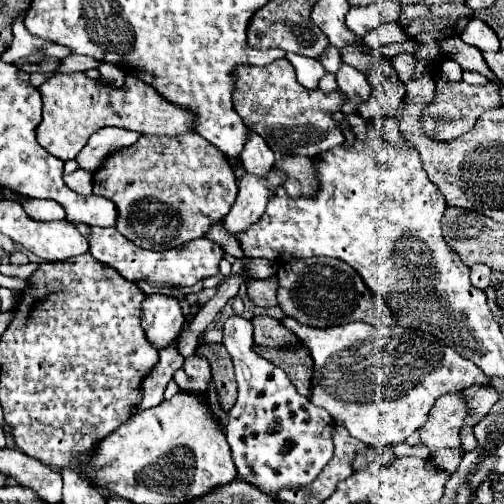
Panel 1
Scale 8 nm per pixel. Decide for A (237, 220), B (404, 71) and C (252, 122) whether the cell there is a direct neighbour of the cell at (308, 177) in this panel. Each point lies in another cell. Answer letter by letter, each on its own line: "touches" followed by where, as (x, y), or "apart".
A: touches (283, 171)
B: apart
C: touches (295, 155)

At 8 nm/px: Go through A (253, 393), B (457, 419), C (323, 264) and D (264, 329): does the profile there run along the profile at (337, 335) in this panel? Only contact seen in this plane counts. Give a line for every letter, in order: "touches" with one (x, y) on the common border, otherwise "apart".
A: touches (323, 409)
B: touches (433, 404)
C: touches (336, 325)
D: touches (291, 331)

